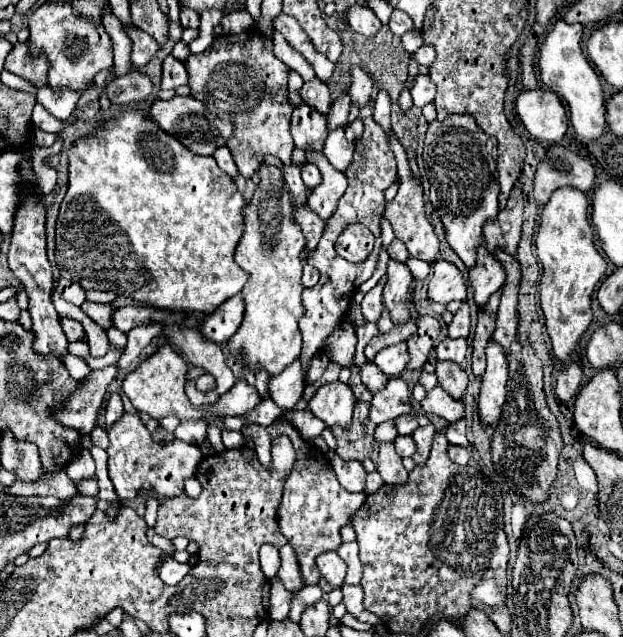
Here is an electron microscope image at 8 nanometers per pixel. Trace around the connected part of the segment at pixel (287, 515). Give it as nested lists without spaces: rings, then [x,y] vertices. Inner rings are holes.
[[[275,421],[269,427],[249,425],[249,427],[241,429],[241,433],[255,443],[255,453],[257,453],[259,461],[263,461],[265,465],[271,459],[273,437],[287,435],[291,439],[293,447],[297,447],[297,467],[293,467],[293,473],[285,481],[283,501],[277,509],[277,519],[279,519],[279,531],[287,537],[289,545],[297,553],[305,583],[307,585],[317,583],[319,569],[317,569],[315,557],[325,551],[333,551],[341,545],[339,531],[343,525],[347,525],[353,519],[353,513],[363,505],[363,501],[366,499],[365,493],[351,493],[345,487],[341,487],[341,483],[337,481],[337,477],[333,473],[333,467],[327,463],[329,459],[319,449],[315,449],[315,445],[307,443],[301,437],[301,433],[297,433],[297,429],[293,429],[293,425],[289,425],[287,421]]]

